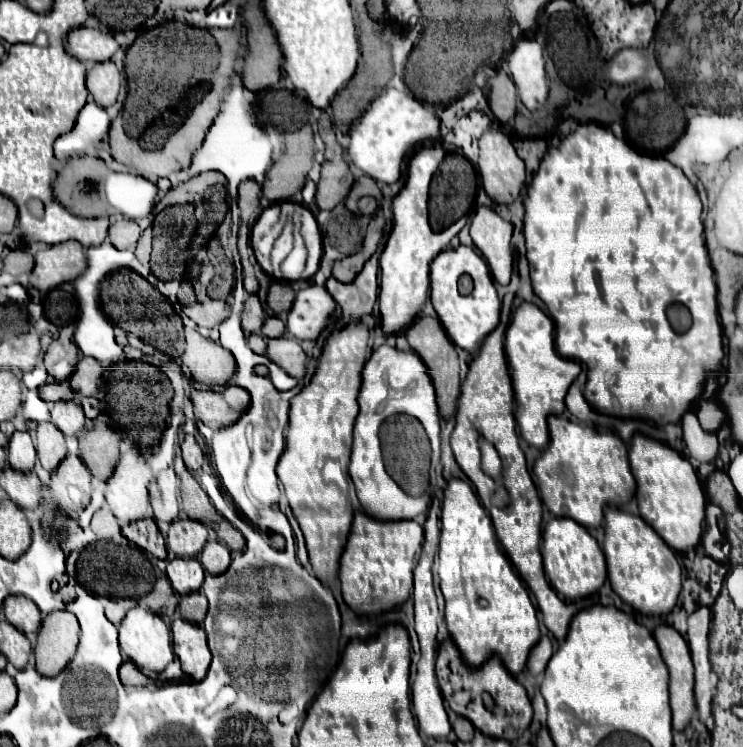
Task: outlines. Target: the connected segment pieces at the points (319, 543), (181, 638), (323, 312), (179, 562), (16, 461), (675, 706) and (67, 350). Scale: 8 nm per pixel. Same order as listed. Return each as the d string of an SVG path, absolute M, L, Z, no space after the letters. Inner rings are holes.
M354 323L328 337L310 385L292 397L286 449L276 469L292 513L304 533L314 575L328 587L338 577L338 563L350 535L354 511L348 503L348 495L322 479L322 467L328 459L340 461L344 469L348 467L352 451L352 427L358 415L356 397L360 391L360 373L366 357L370 355L366 341L368 329L362 323ZM298 509L302 509L302 513Z
M174 619L170 629L174 653L178 655L184 673L194 681L202 681L210 665L210 649L206 645L204 629L184 619Z
M310 285L296 293L296 301L288 313L286 329L300 341L316 341L328 325L328 317L336 309L326 287Z
M172 557L166 567L166 575L172 583L172 589L180 595L194 593L202 587L204 581L204 569L198 563L198 559L184 559L184 557Z
M14 433L10 439L10 465L14 471L32 471L36 463L36 449L30 433Z
M658 627L654 639L660 647L662 659L670 671L670 707L672 725L676 731L684 731L696 711L694 701L694 667L690 659L690 649L684 637L672 627Z
M56 339L50 345L50 349L48 349L46 357L44 357L44 363L46 363L48 373L54 379L66 381L72 375L76 363L78 363L78 347L72 341Z

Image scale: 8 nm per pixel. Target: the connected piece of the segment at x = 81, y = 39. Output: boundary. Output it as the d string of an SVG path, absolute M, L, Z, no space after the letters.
M90 27L72 29L68 33L66 41L68 41L70 53L80 61L106 61L106 59L112 59L114 53L120 47L118 41L112 35L102 33L98 29L90 29Z

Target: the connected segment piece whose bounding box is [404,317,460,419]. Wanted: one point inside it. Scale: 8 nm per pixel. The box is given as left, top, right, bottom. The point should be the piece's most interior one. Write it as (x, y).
(426, 337)

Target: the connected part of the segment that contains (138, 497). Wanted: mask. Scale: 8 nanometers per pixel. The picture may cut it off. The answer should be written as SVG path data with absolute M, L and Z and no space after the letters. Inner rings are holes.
M128 451L120 457L114 475L106 483L106 501L122 525L148 517L150 481L152 469L138 451Z

